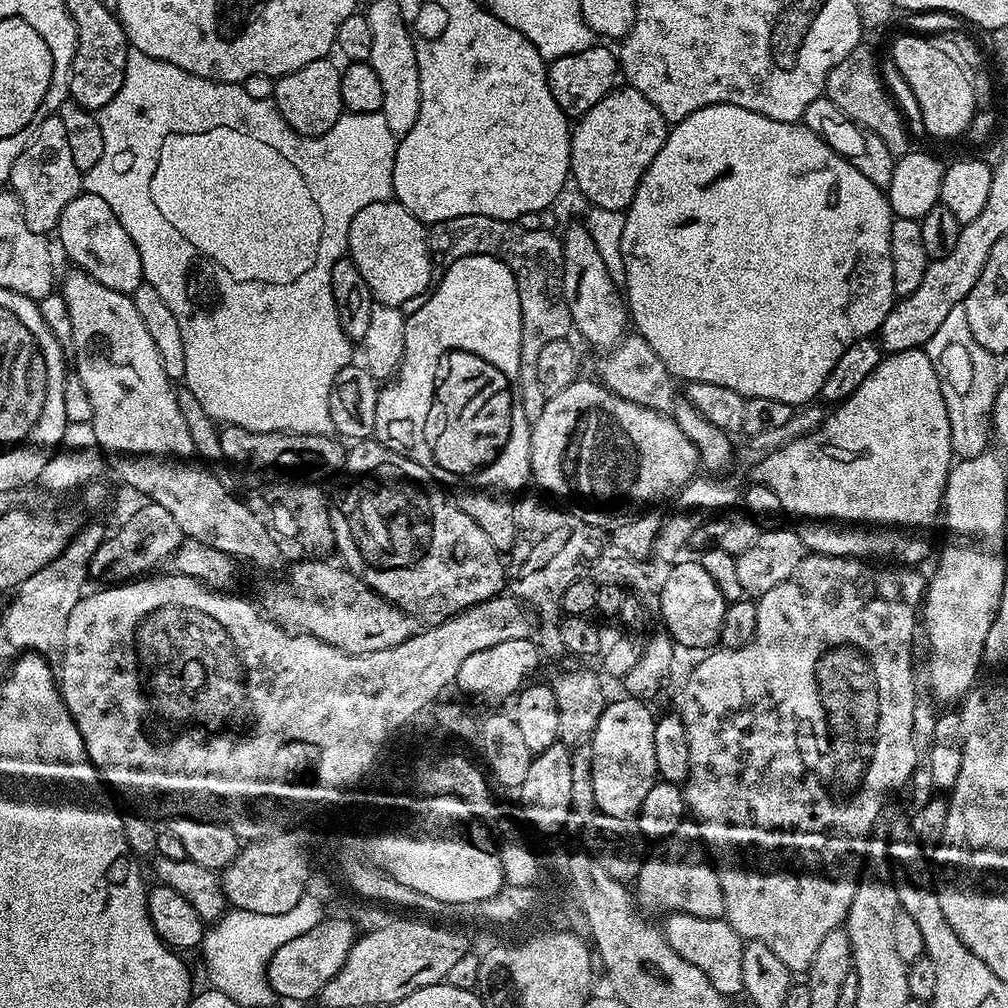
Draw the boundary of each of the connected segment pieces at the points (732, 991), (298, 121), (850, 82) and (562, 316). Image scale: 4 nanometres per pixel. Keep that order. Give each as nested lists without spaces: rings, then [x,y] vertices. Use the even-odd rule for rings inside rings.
[[[670,912],[663,917],[662,931],[664,939],[668,941],[668,945],[678,953],[682,958],[686,958],[686,962],[690,962],[690,966],[698,966],[698,970],[702,970],[702,974],[706,974],[706,978],[710,978],[710,983],[714,985],[714,990],[718,990],[725,998],[732,996],[740,996],[744,991],[742,986],[742,950],[745,941],[741,940],[739,934],[728,925],[728,921],[721,918],[718,920],[703,920],[697,916],[691,916],[685,912]]]
[[[331,59],[315,60],[275,81],[274,103],[282,118],[300,136],[326,134],[345,115],[342,102],[341,69],[331,64]]]
[[[861,42],[830,74],[824,83],[824,95],[846,118],[850,118],[854,123],[861,124],[868,132],[878,134],[882,142],[886,142],[886,150],[897,158],[904,156],[910,151],[908,144],[908,128],[904,125],[904,120],[900,117],[900,112],[896,109],[894,101],[888,97],[888,92],[884,89],[884,80],[880,77],[880,64],[876,61],[876,56],[867,48],[867,43]]]
[[[482,214],[446,218],[428,228],[428,249],[436,262],[451,262],[467,256],[493,256],[510,266],[518,282],[518,298],[522,306],[520,397],[522,410],[526,410],[526,418],[531,422],[542,414],[549,398],[542,382],[538,382],[538,353],[546,342],[565,339],[573,331],[573,326],[564,293],[564,245],[561,237],[544,228],[523,228],[522,225],[511,220],[486,218]]]

